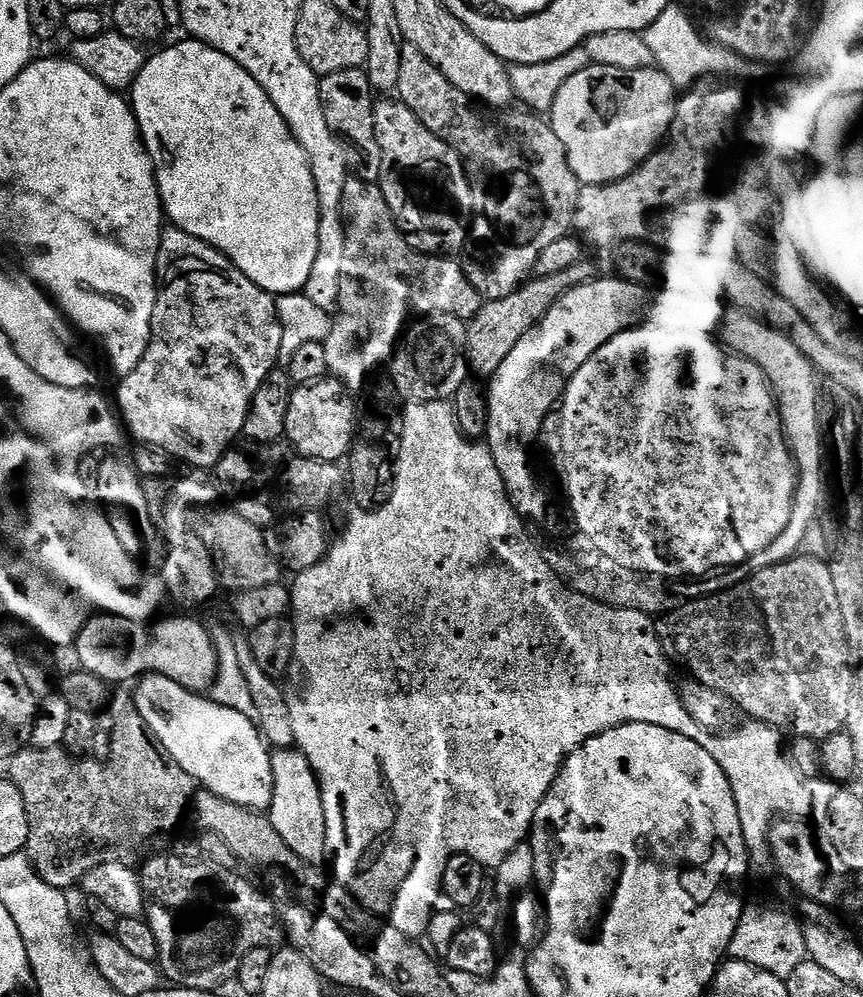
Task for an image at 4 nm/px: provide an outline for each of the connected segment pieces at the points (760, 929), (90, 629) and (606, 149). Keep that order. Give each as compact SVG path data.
M760 896L753 904L751 901L738 922L738 930L734 930L728 956L766 970L779 980L787 980L798 966L808 960L804 932L800 929L797 913L793 909L791 912L782 901L775 900L772 896Z
M107 614L89 618L84 629L76 635L74 651L80 659L79 667L102 678L109 686L128 686L128 683L131 685L143 677L155 674L170 678L170 682L178 682L178 686L187 692L207 693L220 675L212 632L188 616L159 620L141 622Z
M589 64L558 90L550 123L581 185L612 184L640 167L667 137L676 114L677 93L658 67L614 70Z

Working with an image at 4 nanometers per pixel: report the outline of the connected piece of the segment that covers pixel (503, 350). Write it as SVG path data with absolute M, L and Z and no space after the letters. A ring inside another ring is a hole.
M581 262L570 266L570 270L562 270L562 274L550 274L549 276L536 276L524 284L514 294L506 298L487 301L481 307L480 313L474 319L467 321L468 337L468 366L471 375L476 378L490 378L495 374L502 362L506 362L506 356L538 322L548 313L556 303L572 288L580 284L589 284L597 279L596 268L589 262Z

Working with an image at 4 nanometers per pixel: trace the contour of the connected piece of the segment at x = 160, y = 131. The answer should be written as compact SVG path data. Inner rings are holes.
M184 38L181 44L172 44L169 48L163 48L159 49L161 52L157 56L149 55L145 59L144 69L138 74L136 83L130 89L130 103L140 127L140 137L144 139L146 150L156 166L156 181L160 200L164 203L165 217L170 221L171 227L186 230L186 234L206 242L226 258L230 258L230 262L238 266L238 270L242 270L242 274L246 274L250 282L269 292L273 298L303 292L310 278L310 272L314 270L314 260L318 258L320 226L318 190L314 182L314 174L310 170L310 162L306 158L306 150L302 150L302 146L288 129L288 123L282 118L282 114L278 114L278 106L270 102L266 90L262 90L262 86L258 86L256 79L246 70L242 70L242 66L238 66L234 58L214 50L209 44L191 38Z

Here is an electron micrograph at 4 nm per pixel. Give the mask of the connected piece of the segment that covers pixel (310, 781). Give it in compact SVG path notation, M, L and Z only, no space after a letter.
M276 750L272 752L274 774L274 798L266 815L274 830L278 830L282 842L302 858L305 866L320 866L329 859L326 842L326 814L322 804L320 783L310 762L298 750Z

